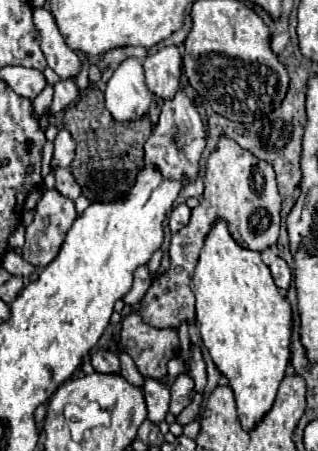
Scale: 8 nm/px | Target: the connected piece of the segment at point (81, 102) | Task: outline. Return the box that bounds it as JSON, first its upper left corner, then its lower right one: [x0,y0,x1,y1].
[64,90,152,202]

